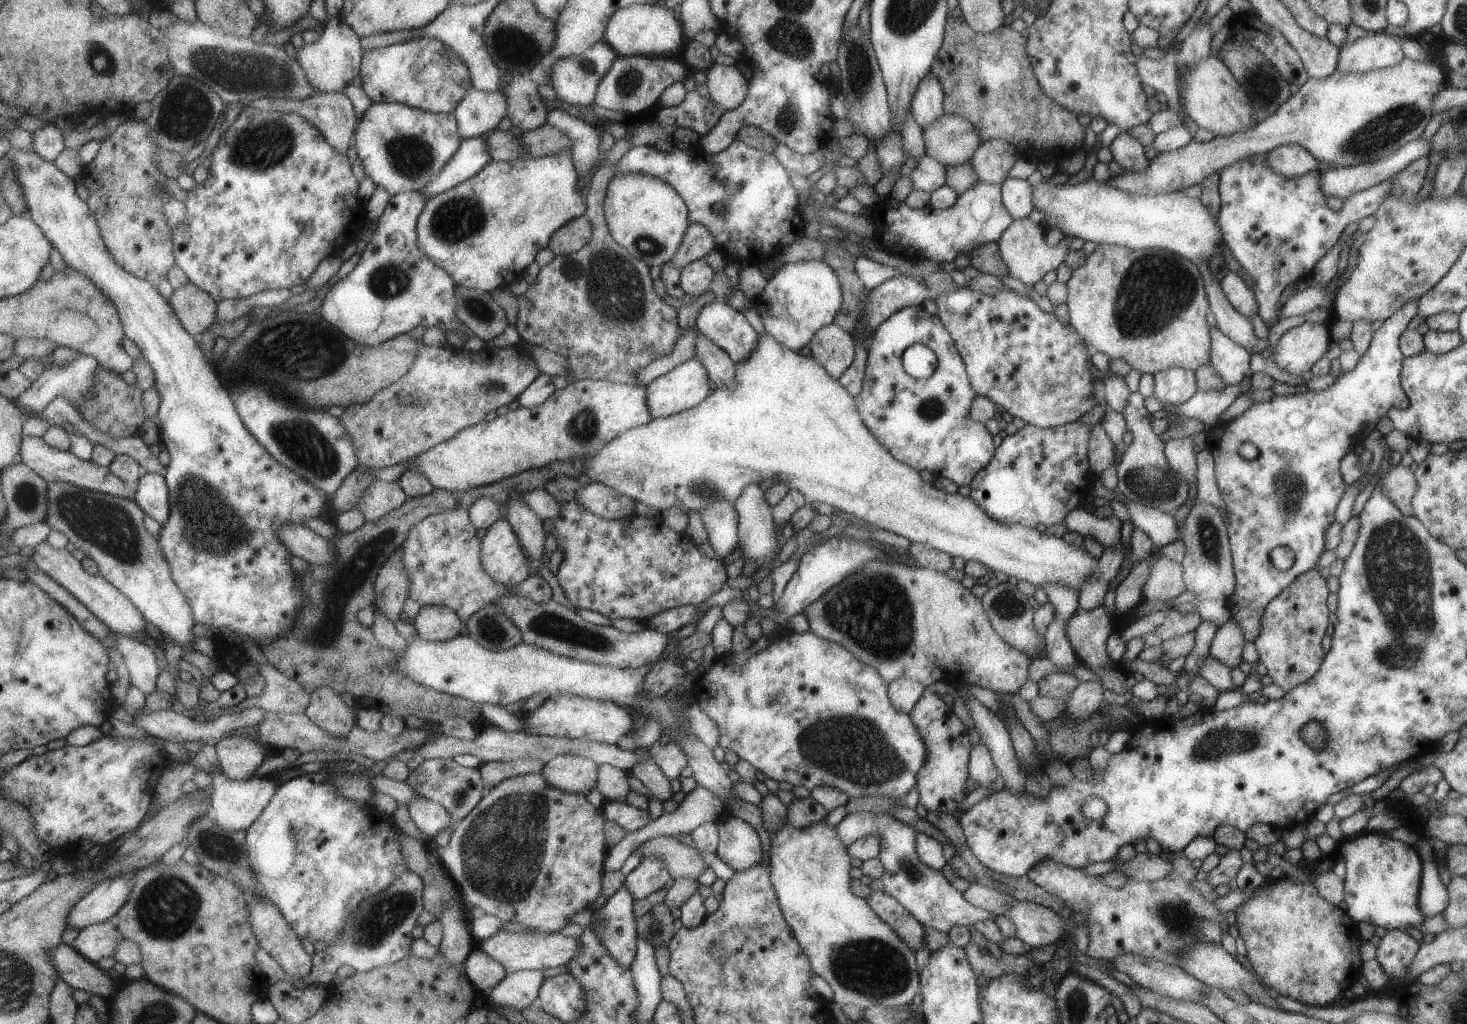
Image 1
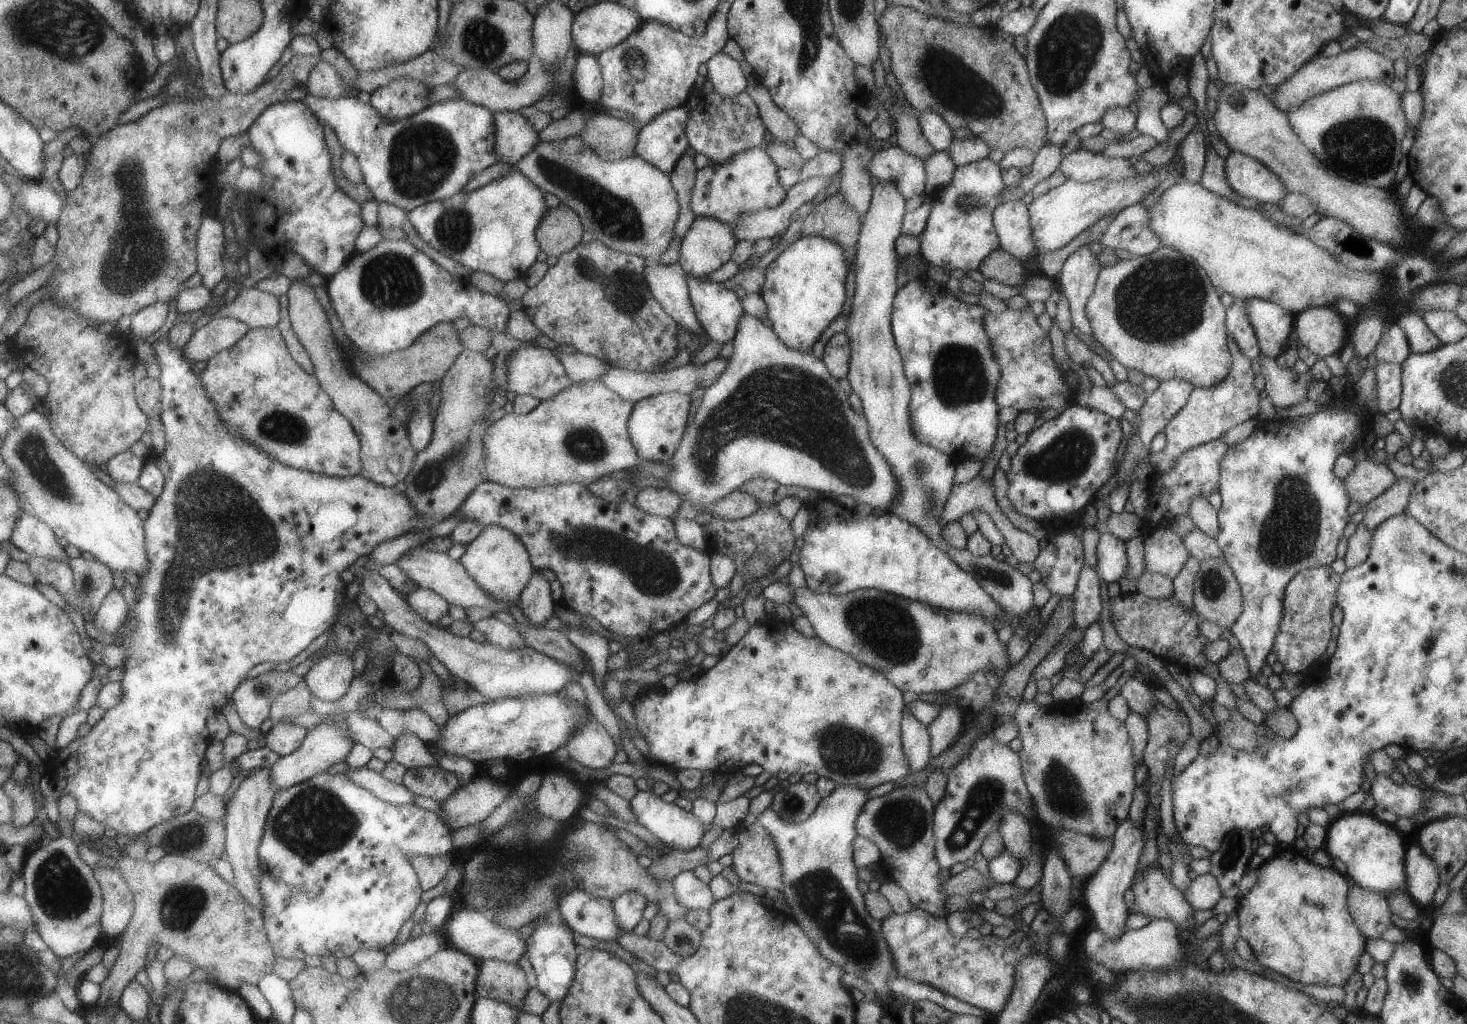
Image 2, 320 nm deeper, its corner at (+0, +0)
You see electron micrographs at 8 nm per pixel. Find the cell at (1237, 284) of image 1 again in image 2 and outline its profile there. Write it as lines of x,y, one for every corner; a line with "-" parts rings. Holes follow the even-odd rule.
1246,298
1244,302
1261,354
1278,359
1288,348
1288,340
1294,333
1294,316
1284,308
1260,298

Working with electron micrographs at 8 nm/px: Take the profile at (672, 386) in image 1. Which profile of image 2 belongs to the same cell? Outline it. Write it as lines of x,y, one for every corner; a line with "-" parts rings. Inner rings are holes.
662,392
634,403
628,418
628,433
640,460
666,463
680,446
688,424
692,398
682,392

